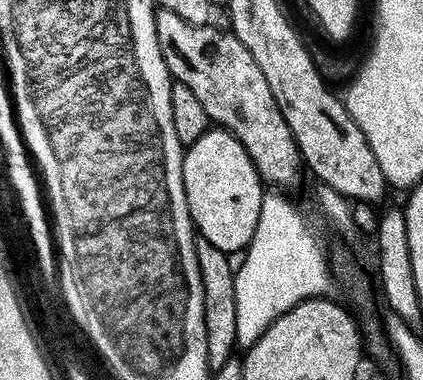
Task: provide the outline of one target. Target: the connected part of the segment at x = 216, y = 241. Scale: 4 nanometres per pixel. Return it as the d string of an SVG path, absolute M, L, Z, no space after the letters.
M212 126L187 145L184 153L184 193L188 213L192 215L192 223L199 236L229 254L247 249L258 226L266 188L236 136L219 126Z

